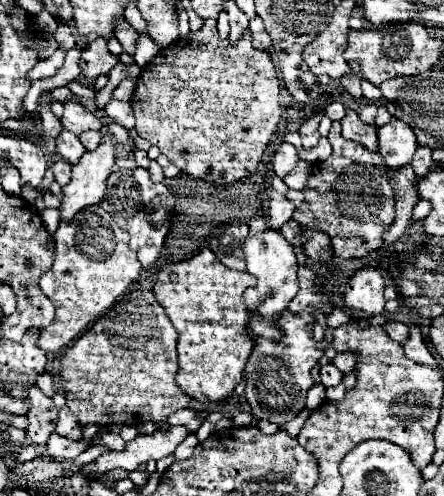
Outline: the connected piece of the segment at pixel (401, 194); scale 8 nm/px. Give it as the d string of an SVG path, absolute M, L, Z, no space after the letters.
M409 165L401 169L387 169L389 173L389 183L393 185L393 199L395 199L395 221L389 225L389 229L383 235L383 245L395 243L409 227L413 207L417 203L417 191L413 185L417 183L413 171Z

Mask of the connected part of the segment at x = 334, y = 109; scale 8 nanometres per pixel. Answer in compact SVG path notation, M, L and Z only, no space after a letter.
M339 101L329 103L329 105L325 107L325 115L327 115L331 121L341 121L341 119L345 117L345 113L347 113L347 107L345 107L343 103L339 103Z

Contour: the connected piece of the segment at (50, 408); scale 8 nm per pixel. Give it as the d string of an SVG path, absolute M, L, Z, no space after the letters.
M37 387L29 389L29 401L31 401L31 411L27 413L29 441L33 445L45 445L49 435L55 431L59 411L55 409L53 401L45 397Z

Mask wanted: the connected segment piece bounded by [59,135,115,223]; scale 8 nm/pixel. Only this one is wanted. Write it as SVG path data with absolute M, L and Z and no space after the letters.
M103 135L101 145L95 151L87 151L77 165L73 165L71 181L61 189L61 221L71 221L73 215L89 205L101 203L105 195L105 181L111 175L115 161L115 145L111 135Z

